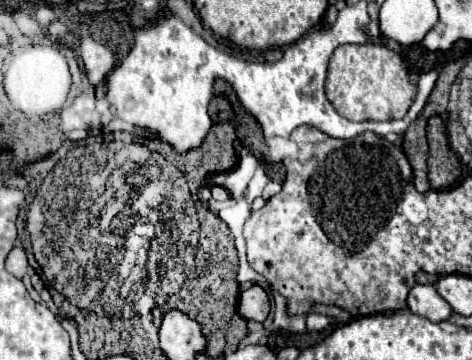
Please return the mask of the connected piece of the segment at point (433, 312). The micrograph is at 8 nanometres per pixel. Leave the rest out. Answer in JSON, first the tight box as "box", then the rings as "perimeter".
{"box":[408,283,450,323],"perimeter":[[[416,283],[408,293],[408,307],[414,315],[426,317],[434,323],[444,321],[450,317],[450,305],[438,295],[434,285],[420,285]]]}

